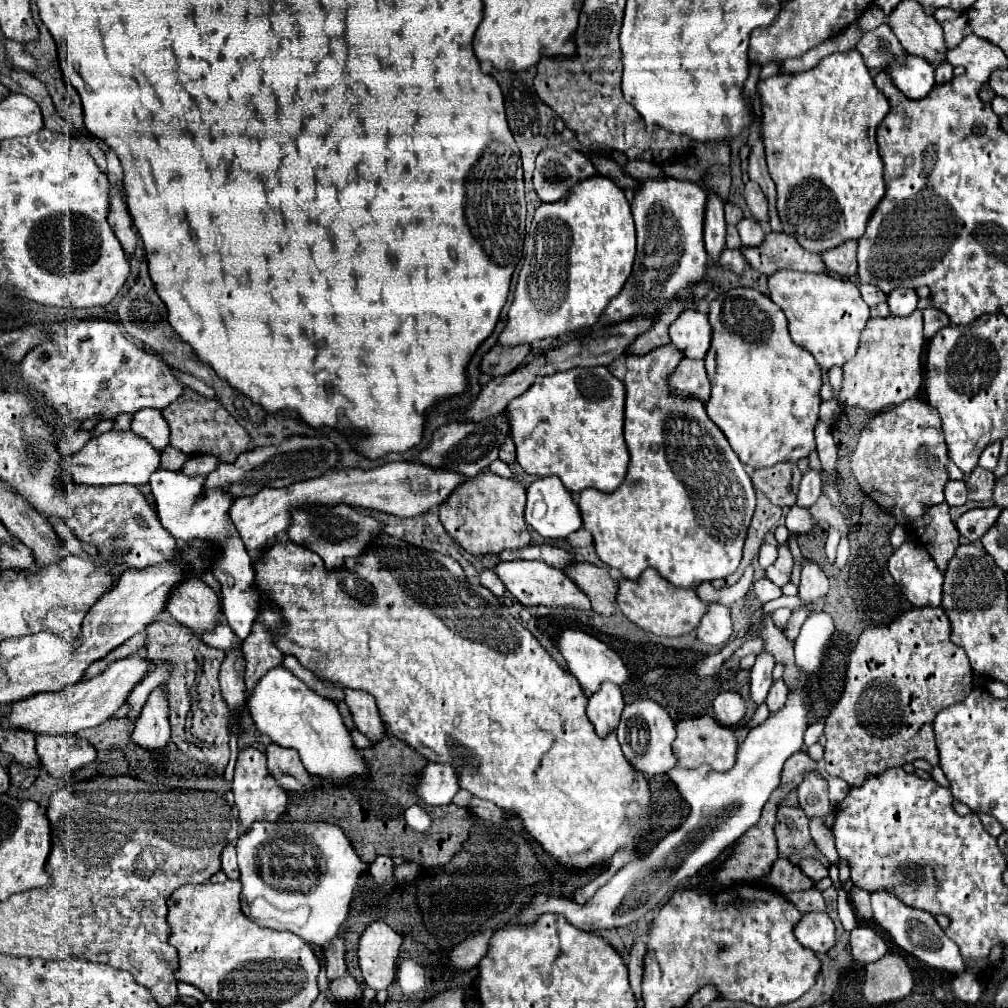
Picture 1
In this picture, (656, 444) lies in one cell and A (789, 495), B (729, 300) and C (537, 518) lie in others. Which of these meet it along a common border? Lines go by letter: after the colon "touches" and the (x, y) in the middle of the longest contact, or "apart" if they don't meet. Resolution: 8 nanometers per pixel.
A: touches (751, 482)
B: touches (725, 436)
C: touches (580, 511)

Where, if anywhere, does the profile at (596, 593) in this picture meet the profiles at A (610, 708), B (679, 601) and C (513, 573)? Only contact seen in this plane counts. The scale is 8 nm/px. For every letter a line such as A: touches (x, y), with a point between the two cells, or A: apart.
A: apart
B: touches (616, 590)
C: touches (578, 587)

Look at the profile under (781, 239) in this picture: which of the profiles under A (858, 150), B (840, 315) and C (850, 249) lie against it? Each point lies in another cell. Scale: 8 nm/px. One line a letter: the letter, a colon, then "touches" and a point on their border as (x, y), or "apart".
A: touches (799, 243)
B: touches (795, 270)
C: touches (822, 261)

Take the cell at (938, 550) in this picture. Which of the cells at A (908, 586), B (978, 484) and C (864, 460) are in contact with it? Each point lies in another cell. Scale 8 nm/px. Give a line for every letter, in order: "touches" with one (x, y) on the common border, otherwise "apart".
A: touches (928, 553)
B: apart
C: touches (923, 512)

